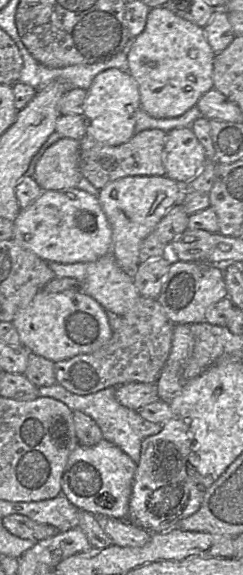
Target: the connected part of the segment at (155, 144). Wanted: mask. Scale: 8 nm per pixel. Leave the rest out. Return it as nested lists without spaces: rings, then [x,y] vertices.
[[[160,129],[144,130],[117,146],[104,145],[85,135],[79,141],[81,173],[98,190],[114,180],[127,176],[165,176],[163,150],[166,135],[167,133]]]

